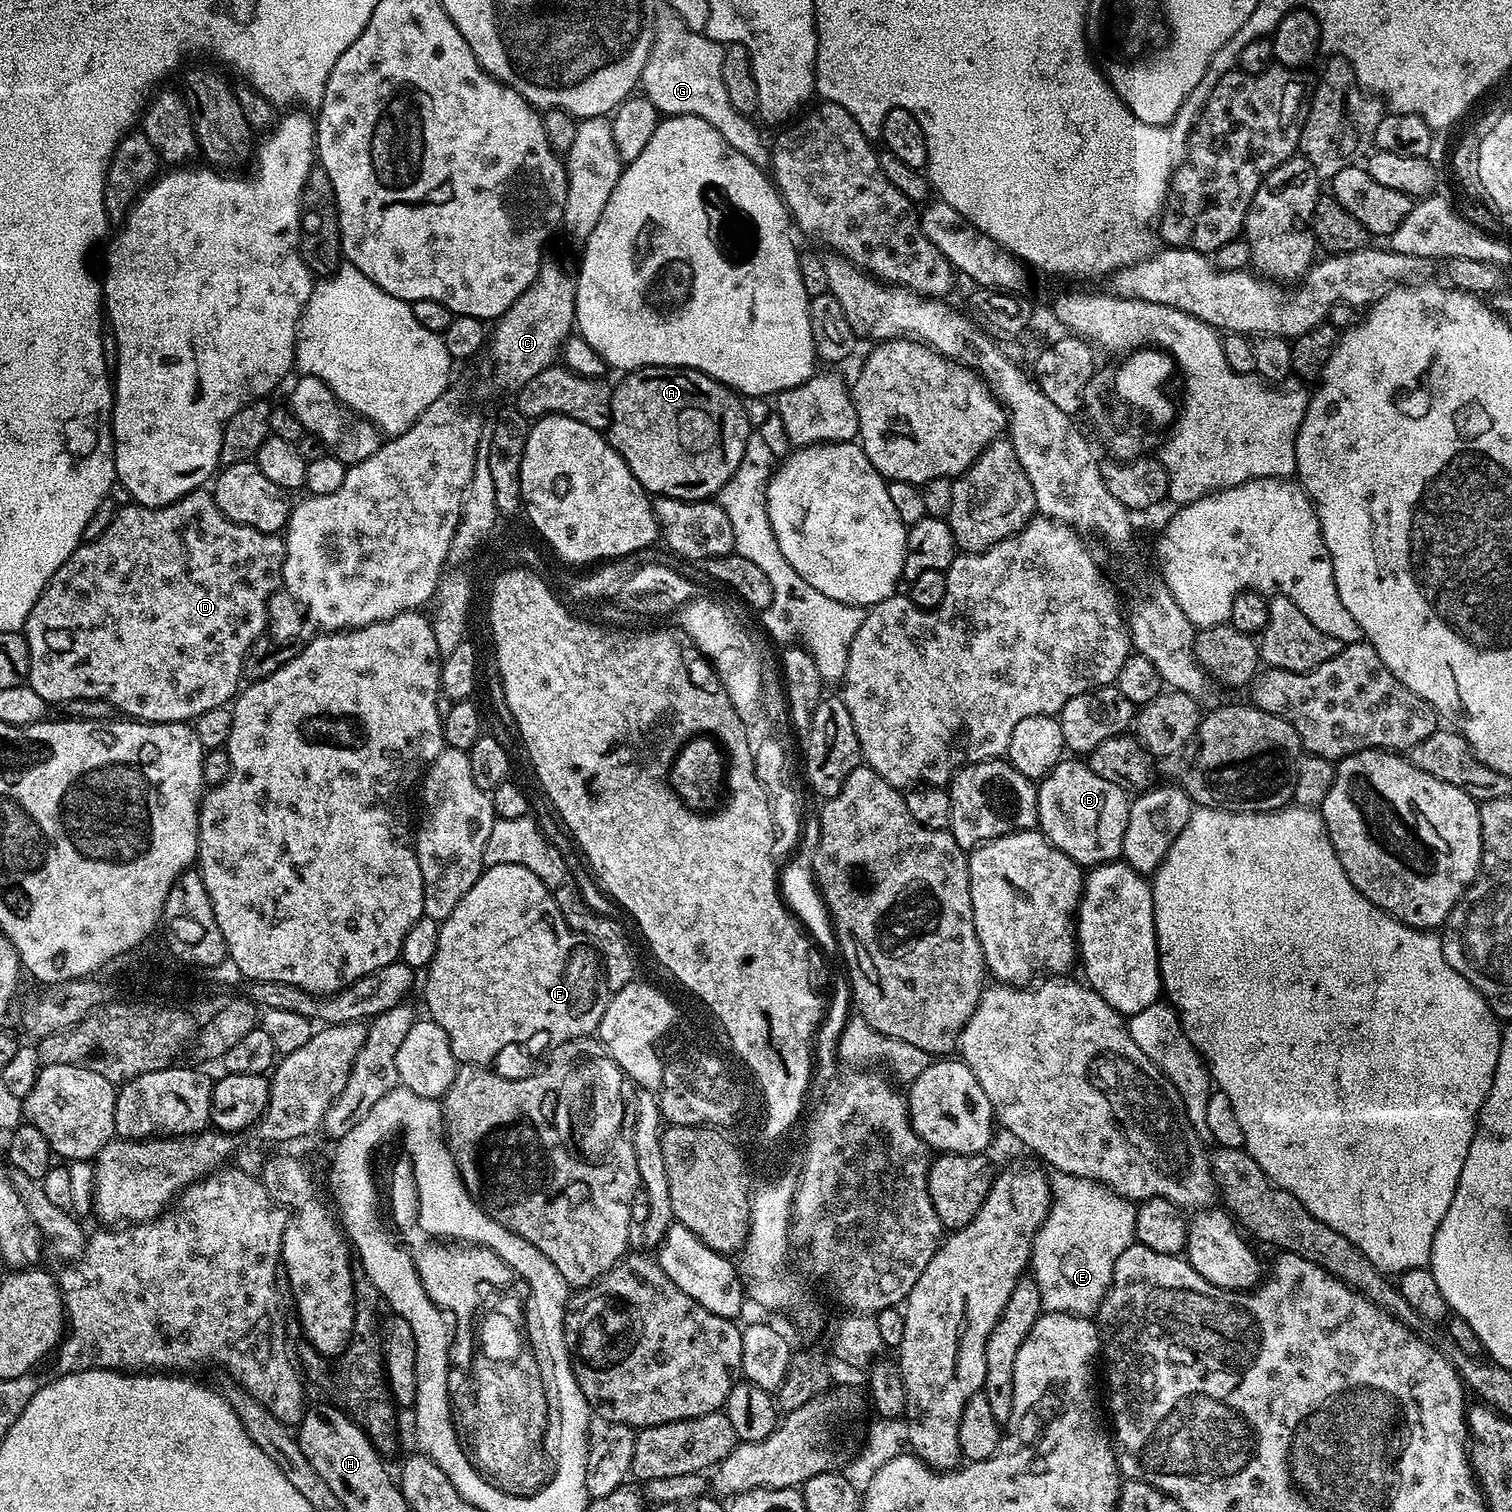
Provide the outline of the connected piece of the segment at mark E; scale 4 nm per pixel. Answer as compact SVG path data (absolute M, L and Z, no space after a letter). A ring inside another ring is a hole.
M1056 1172L1051 1177L1052 1204L1048 1208L1042 1226L1036 1232L1032 1243L1030 1272L1034 1277L1040 1307L1044 1312L1065 1312L1071 1316L1091 1317L1099 1312L1100 1304L1108 1293L1114 1274L1114 1262L1136 1239L1136 1204L1116 1195L1111 1188L1071 1176L1065 1172Z

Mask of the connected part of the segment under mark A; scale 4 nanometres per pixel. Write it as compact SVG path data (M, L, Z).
M638 368L634 372L621 375L616 388L611 389L612 394L612 422L606 429L606 439L613 450L620 453L626 466L638 478L638 482L645 492L653 497L669 496L675 500L706 500L715 497L723 486L738 470L742 460L743 451L746 450L747 436L750 433L747 412L744 409L744 401L737 393L724 384L720 384L714 378L707 376L705 372L696 372L692 368Z

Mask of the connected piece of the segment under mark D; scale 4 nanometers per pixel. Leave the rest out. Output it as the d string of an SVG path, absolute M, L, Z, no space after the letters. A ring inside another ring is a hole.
M207 487L195 488L193 492L186 493L181 500L176 500L173 504L167 504L161 508L145 508L143 504L135 502L128 502L125 508L124 505L117 507L116 517L110 522L110 526L106 526L106 530L102 530L102 534L98 538L81 543L80 547L72 551L70 558L66 558L66 562L62 562L60 569L49 578L47 586L44 587L44 593L38 598L34 610L30 610L28 620L24 623L22 629L22 635L24 639L28 641L28 679L26 682L45 702L55 702L66 699L104 700L105 703L115 709L115 711L116 708L120 711L117 713L123 714L125 717L131 718L137 722L147 722L150 724L183 724L185 722L195 721L196 717L206 714L206 710L214 710L214 706L225 706L237 695L238 689L241 687L240 680L242 681L242 677L244 676L244 659L248 653L248 647L250 647L255 640L259 640L265 635L268 626L268 600L280 589L283 581L283 565L283 539L275 532L254 530L250 526L242 526L238 522L226 518L222 514L222 510L218 510L216 500L212 497L212 493Z

